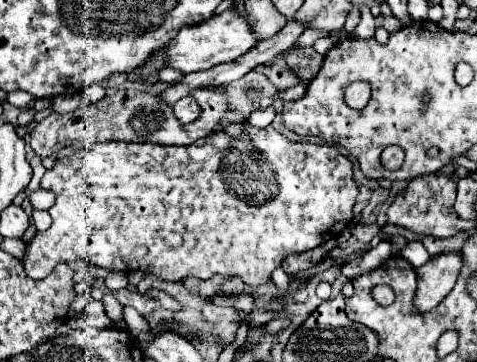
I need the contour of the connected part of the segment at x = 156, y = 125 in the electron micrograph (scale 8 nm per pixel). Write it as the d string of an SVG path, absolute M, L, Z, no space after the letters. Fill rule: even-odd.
M201 88L194 90L190 96L201 106L201 117L195 119L189 125L183 125L177 121L173 107L167 105L159 95L151 95L137 89L123 89L115 95L105 95L101 101L79 107L71 113L59 115L51 113L43 121L39 121L31 133L31 147L39 157L67 157L73 151L79 151L83 147L91 147L103 141L161 141L167 145L191 145L197 139L209 135L213 127L219 123L223 113L229 109L227 95L213 91L213 89Z

